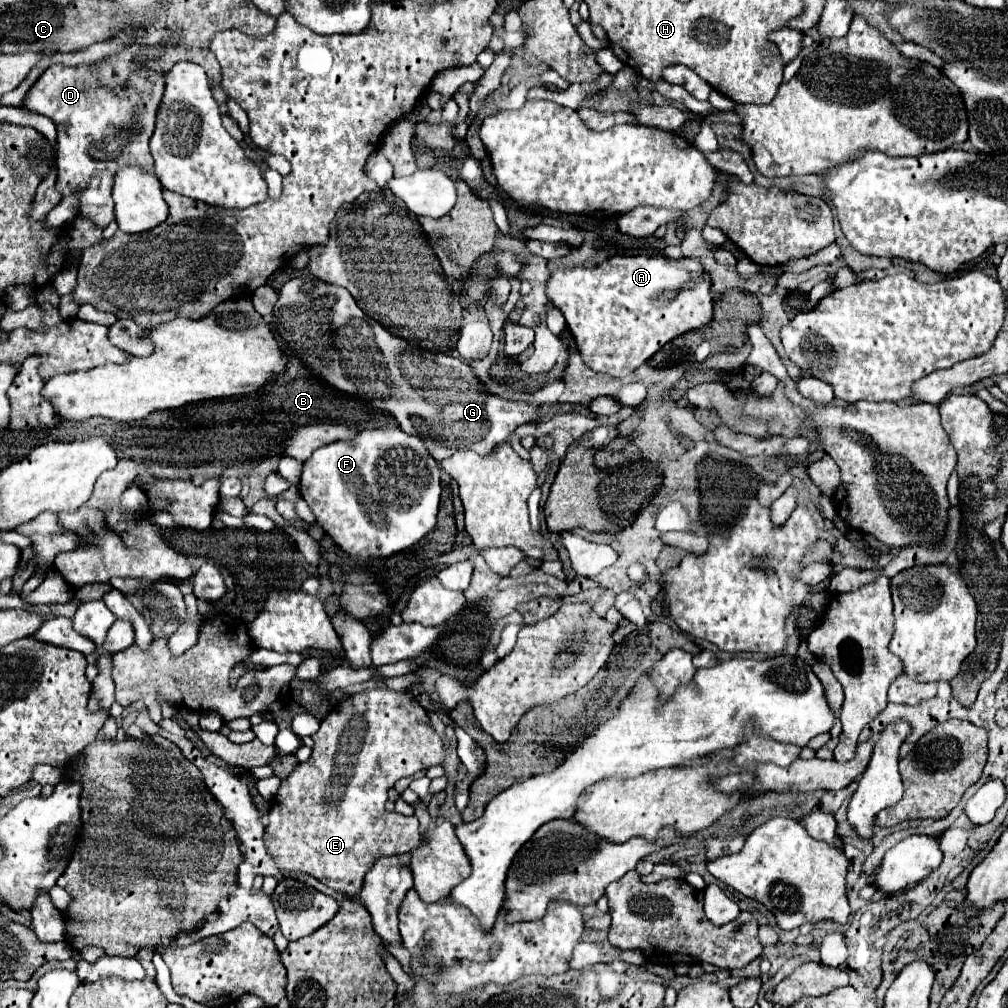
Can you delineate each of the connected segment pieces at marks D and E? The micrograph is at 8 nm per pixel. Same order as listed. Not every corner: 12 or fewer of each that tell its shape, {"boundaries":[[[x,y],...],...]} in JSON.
{"boundaries":[[[50,66],[22,108],[58,126],[56,190],[78,216],[114,220],[122,166],[148,142],[164,74],[118,94],[96,68]],[[408,692],[332,708],[274,796],[266,850],[358,898],[420,842],[386,790],[444,760]]]}

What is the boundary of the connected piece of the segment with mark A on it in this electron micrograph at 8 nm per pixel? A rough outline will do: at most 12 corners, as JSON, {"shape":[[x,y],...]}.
{"shape":[[696,258],[558,270],[582,362],[628,376],[714,318]]}

